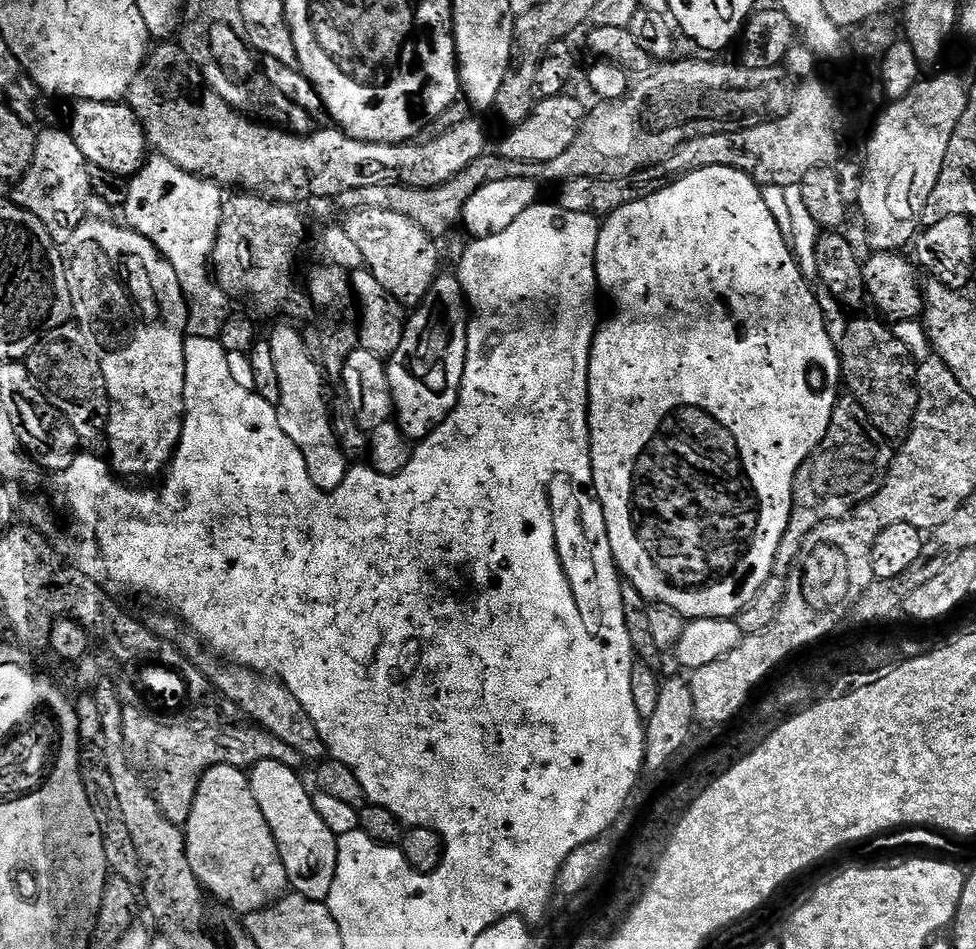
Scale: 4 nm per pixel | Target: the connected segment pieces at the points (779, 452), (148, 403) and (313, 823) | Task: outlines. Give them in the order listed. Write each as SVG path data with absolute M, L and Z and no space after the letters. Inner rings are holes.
M708 164L703 167L686 173L681 180L676 180L673 184L665 183L659 192L651 192L650 195L643 196L640 200L632 200L628 204L618 206L618 210L609 212L607 216L603 217L598 234L598 246L596 247L596 282L599 291L603 295L605 292L609 302L612 303L612 317L605 324L603 321L599 325L597 334L592 339L592 353L588 367L588 431L592 434L592 486L594 495L599 500L600 505L604 507L604 521L608 527L612 556L616 559L616 567L621 577L632 583L634 590L638 590L638 594L642 594L645 600L674 606L674 610L678 610L678 614L682 614L688 620L701 620L702 618L726 618L730 620L739 617L740 611L756 597L758 590L762 590L765 582L774 575L778 546L786 534L786 526L790 522L790 514L792 513L792 483L804 459L819 446L822 438L826 438L828 427L832 421L832 413L838 408L838 392L835 388L841 387L842 377L837 341L834 336L828 333L824 312L812 294L813 285L805 280L800 272L800 267L793 255L793 249L786 239L786 233L780 229L778 222L774 222L774 214L770 214L770 206L766 206L761 185L737 168L727 168L717 164ZM814 366L818 366L819 371L825 376L826 394L812 396L812 390L808 389L807 376L813 371Z
M85 219L68 233L62 244L62 255L75 319L97 345L104 344L100 365L106 378L109 402L107 455L111 467L121 477L159 477L172 461L184 429L184 341L190 332L190 305L174 266L170 266L168 259L146 237L130 227L119 228L116 224L92 219Z
M277 760L258 762L250 770L254 798L262 810L262 818L276 839L278 854L286 866L291 891L311 900L327 901L334 874L338 870L338 836L315 809L313 793L308 792L301 773Z

